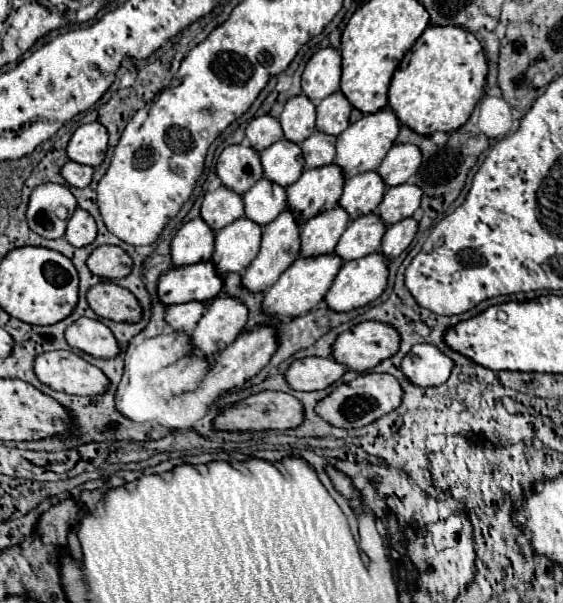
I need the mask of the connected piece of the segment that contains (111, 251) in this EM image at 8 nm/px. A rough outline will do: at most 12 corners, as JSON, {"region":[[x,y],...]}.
{"region":[[99,246],[87,268],[107,280],[131,272],[131,258],[117,246]]}

